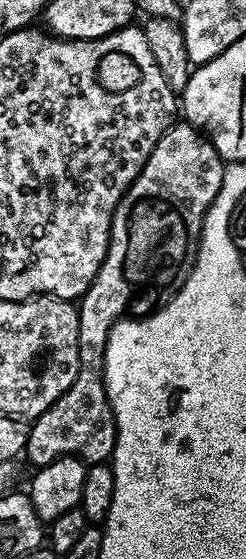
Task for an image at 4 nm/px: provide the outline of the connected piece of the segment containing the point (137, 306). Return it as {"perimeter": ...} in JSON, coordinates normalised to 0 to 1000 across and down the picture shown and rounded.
{"perimeter":[[[756,215],[715,216],[663,238],[654,250],[638,250],[606,286],[589,286],[573,308],[459,379],[427,465],[370,513],[317,535],[313,673],[297,687],[280,687],[272,699],[122,757],[102,819],[130,826],[130,835],[215,830],[215,823],[236,819],[321,819],[341,830],[435,826],[447,821],[467,807],[467,741],[451,733],[419,685],[419,631],[435,621],[435,603],[459,580],[488,569],[516,564],[610,564],[646,553],[654,542],[703,537],[711,524],[744,513],[752,501],[776,492],[809,449],[833,379],[858,370],[898,336],[911,302],[907,281],[882,272],[858,249]]]}

